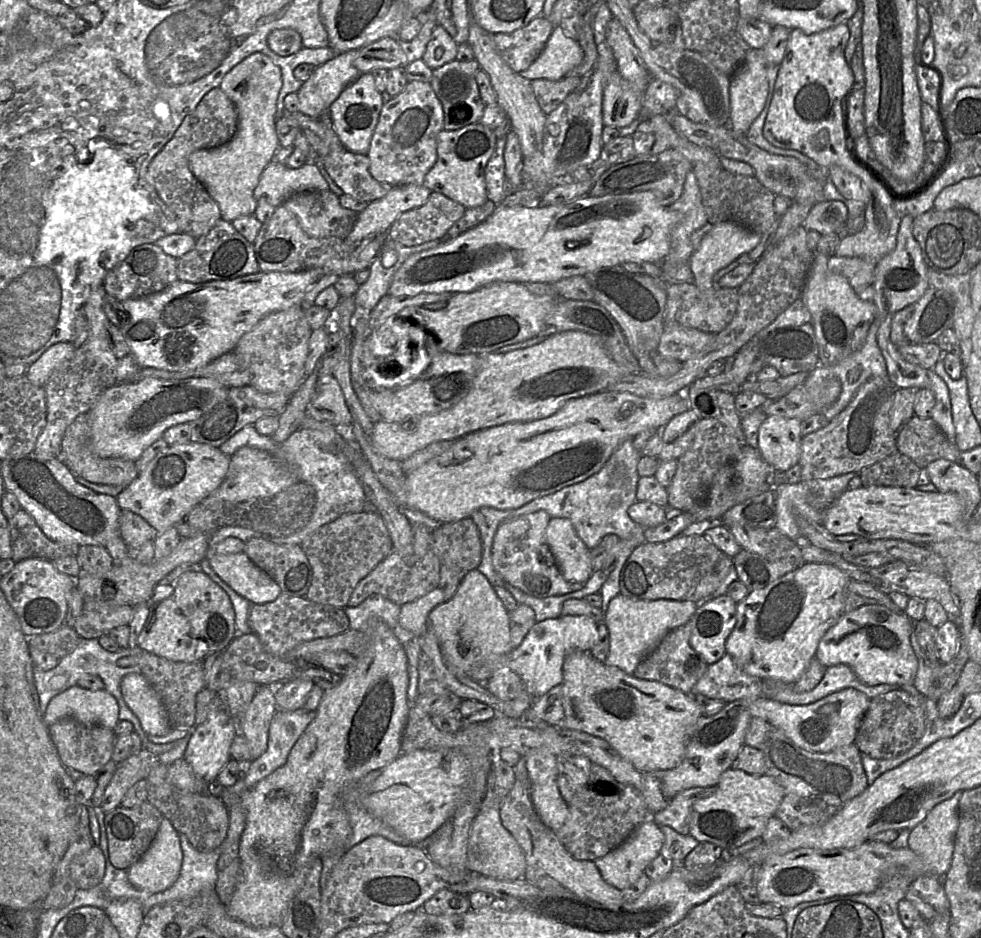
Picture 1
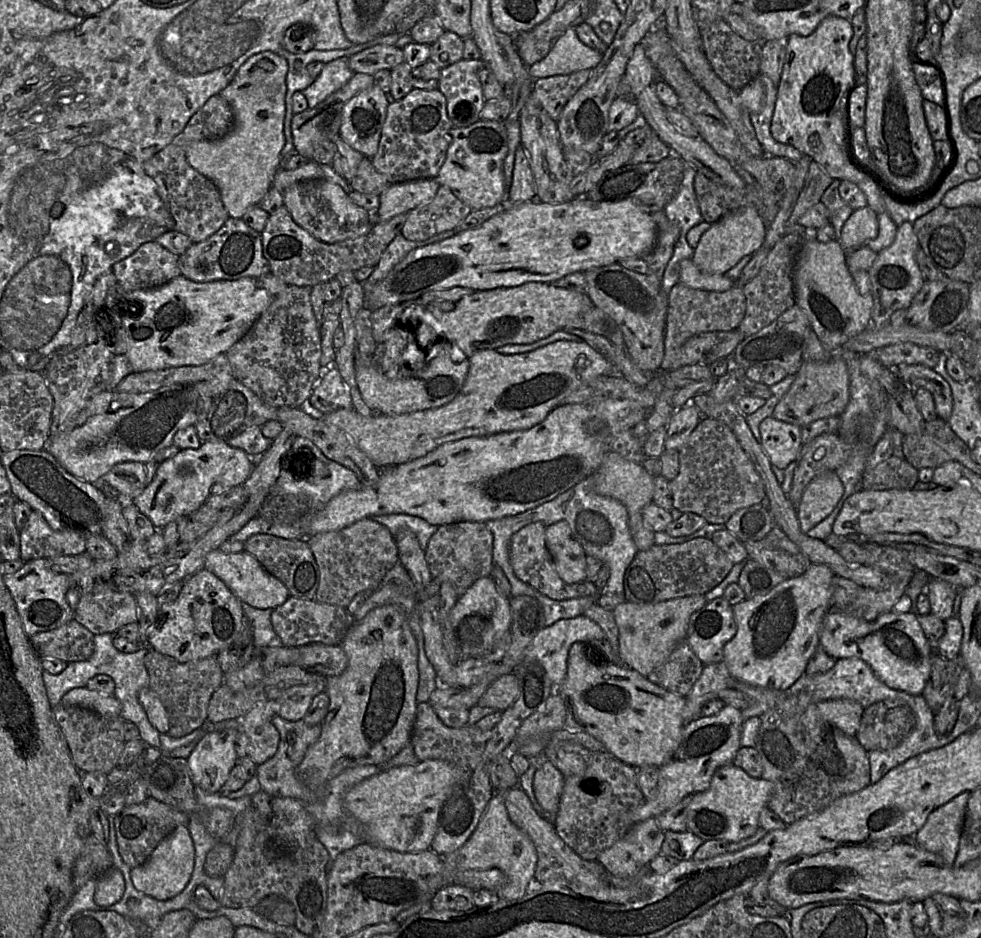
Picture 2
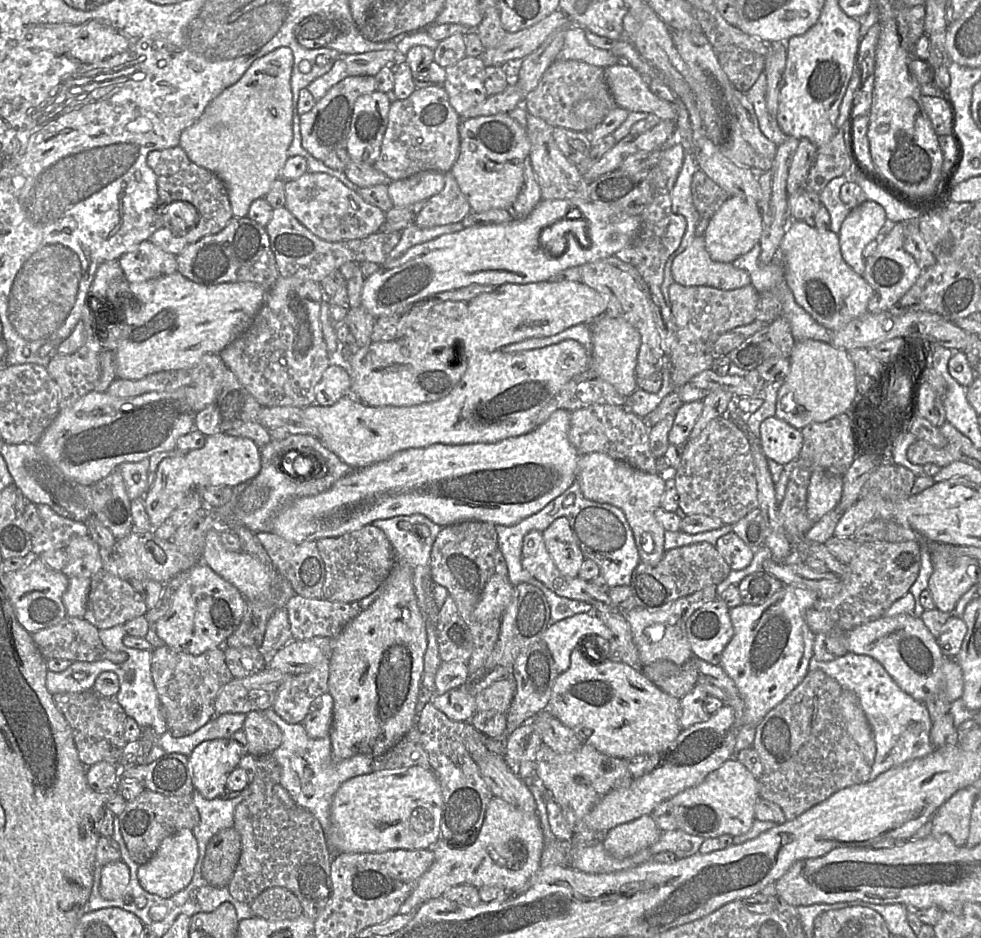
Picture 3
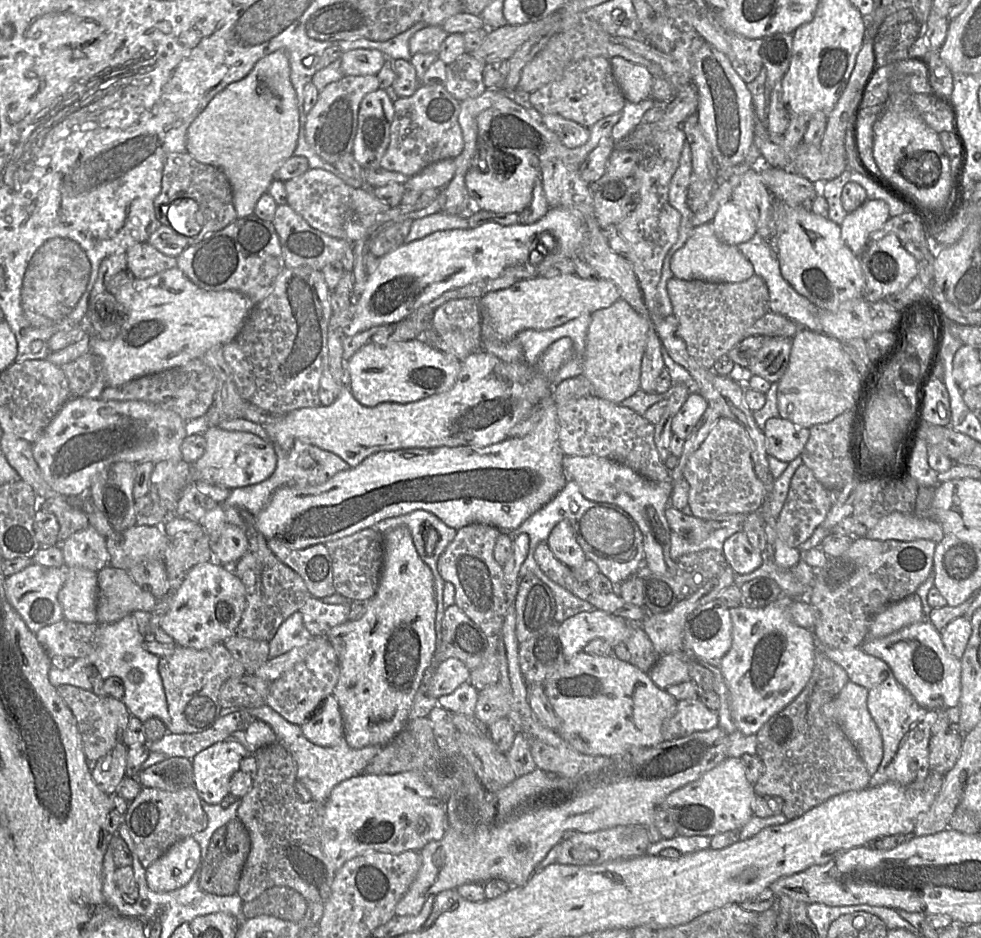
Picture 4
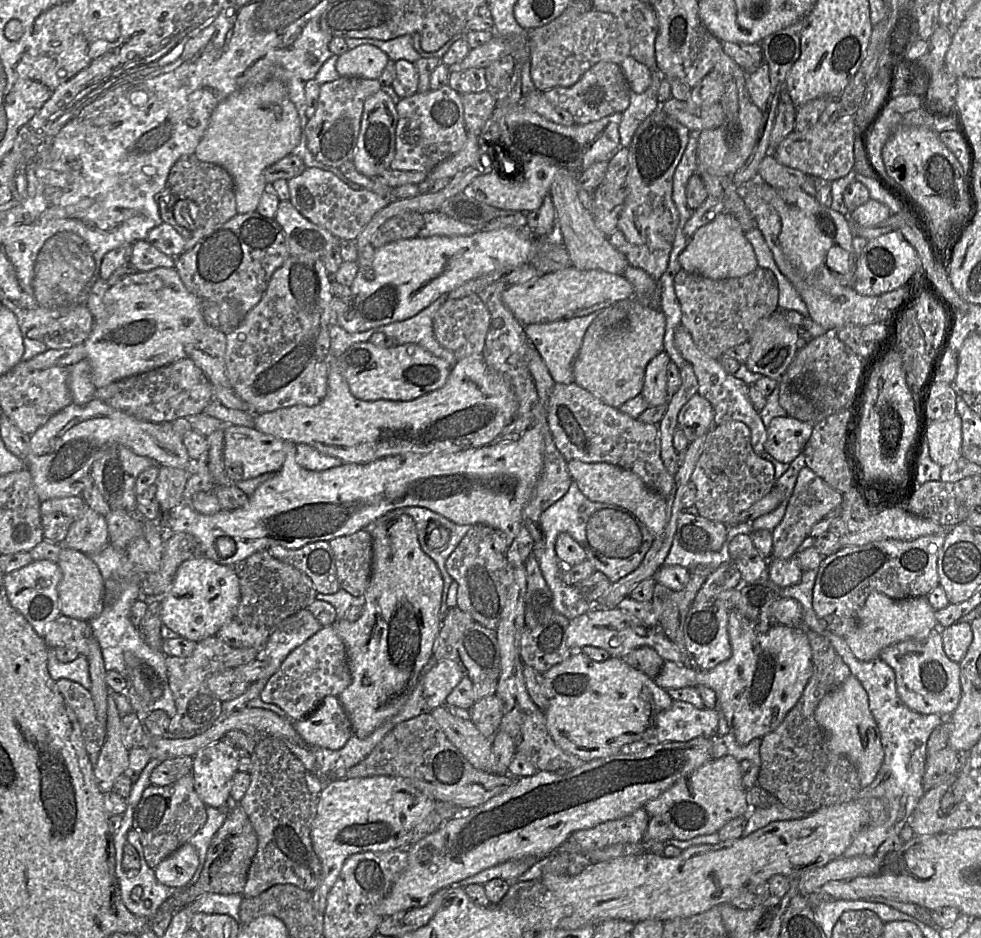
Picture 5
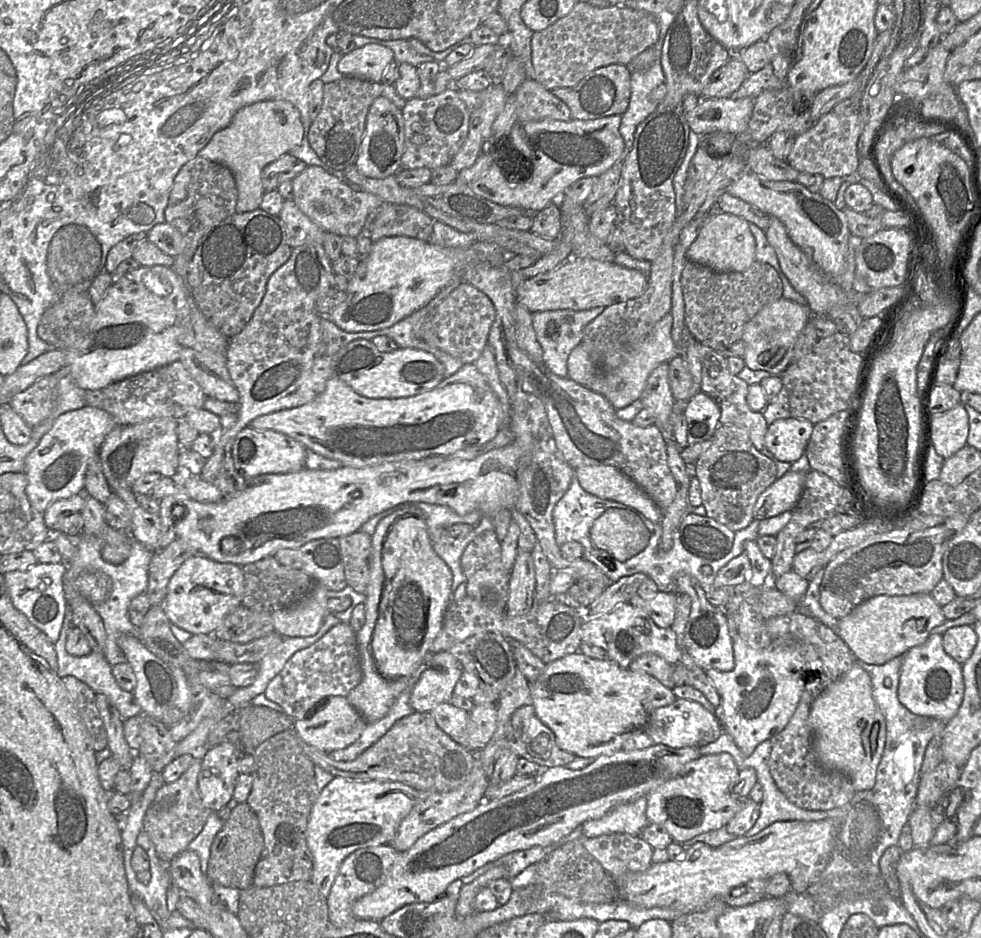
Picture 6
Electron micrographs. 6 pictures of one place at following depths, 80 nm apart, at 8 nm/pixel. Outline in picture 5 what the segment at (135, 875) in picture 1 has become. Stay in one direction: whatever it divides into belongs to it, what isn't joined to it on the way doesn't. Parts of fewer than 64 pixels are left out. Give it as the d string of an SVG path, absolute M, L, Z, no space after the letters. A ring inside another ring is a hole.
M187 842L154 868L155 877L169 887L183 888L189 885L198 865L198 853Z

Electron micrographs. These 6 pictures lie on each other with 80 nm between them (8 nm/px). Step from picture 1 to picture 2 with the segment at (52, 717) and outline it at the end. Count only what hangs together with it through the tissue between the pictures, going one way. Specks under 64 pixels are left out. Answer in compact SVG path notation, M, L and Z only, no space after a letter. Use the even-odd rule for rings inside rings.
M86 687L69 690L61 698L60 704L87 708L110 717L120 716L122 712L121 703L114 695L102 694Z

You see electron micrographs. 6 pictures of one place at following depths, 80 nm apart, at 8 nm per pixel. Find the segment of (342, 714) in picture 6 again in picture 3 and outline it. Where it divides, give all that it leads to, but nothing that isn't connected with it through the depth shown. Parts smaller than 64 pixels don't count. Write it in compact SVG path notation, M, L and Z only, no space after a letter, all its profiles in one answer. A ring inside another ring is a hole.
M330 693L317 697L310 705L302 724L312 739L321 739L329 735L333 719L334 700Z

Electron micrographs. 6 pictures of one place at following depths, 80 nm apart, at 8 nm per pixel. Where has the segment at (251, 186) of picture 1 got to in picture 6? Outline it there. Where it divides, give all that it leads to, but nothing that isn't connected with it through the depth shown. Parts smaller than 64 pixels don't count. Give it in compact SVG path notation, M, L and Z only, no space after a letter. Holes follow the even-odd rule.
M264 100L238 110L228 126L217 131L197 156L227 167L237 187L236 212L245 213L260 207L265 194L262 171L303 140L303 124L299 110L285 100Z

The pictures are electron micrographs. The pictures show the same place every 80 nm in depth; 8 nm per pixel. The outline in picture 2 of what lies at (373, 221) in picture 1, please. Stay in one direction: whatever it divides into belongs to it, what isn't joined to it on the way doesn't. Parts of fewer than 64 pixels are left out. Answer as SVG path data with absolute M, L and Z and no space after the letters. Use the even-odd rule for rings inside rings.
M436 178L391 183L380 195L380 204L374 214L374 222L384 222L398 214L408 213L431 200L440 186Z

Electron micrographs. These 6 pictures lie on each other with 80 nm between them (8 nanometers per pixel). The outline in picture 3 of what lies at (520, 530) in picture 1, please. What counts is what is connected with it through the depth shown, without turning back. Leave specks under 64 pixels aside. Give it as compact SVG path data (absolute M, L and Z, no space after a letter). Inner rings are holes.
M532 530L525 535L522 544L521 564L532 577L542 583L547 589L561 597L589 603L593 606L594 610L598 612L618 612L622 615L628 612L615 607L608 593L599 590L591 581L586 581L578 577L569 577L562 574L550 556L544 542L543 534L540 531Z

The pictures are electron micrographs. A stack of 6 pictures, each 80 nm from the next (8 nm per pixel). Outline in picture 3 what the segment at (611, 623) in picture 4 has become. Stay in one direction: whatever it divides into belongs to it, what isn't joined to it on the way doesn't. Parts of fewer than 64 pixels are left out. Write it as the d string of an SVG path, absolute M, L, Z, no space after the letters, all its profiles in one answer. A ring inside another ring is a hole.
M593 612L579 613L550 625L541 640L550 650L559 673L563 673L570 666L573 649L582 642L586 648L589 636L599 636L608 641L612 637L611 630Z

